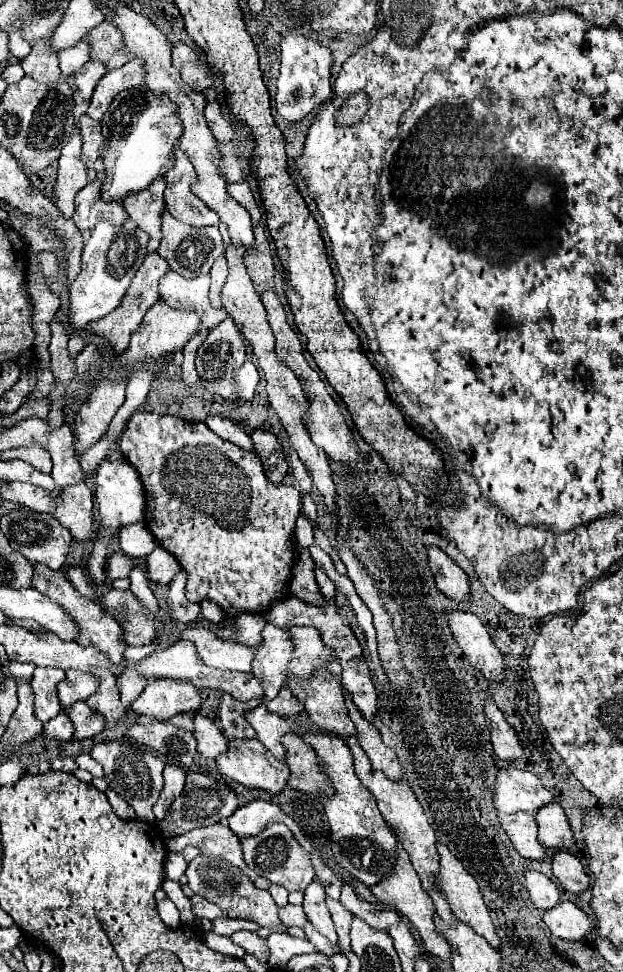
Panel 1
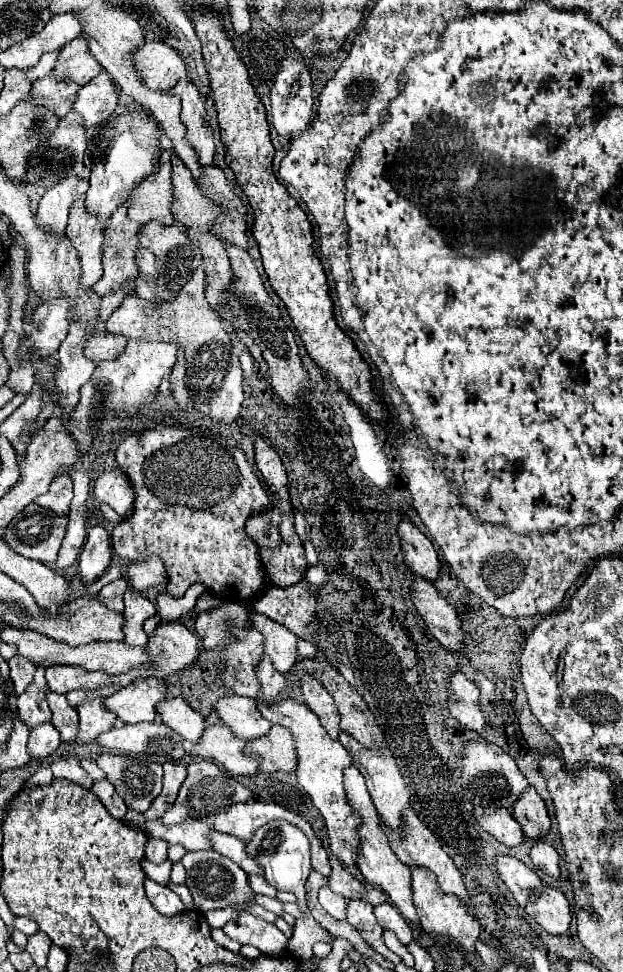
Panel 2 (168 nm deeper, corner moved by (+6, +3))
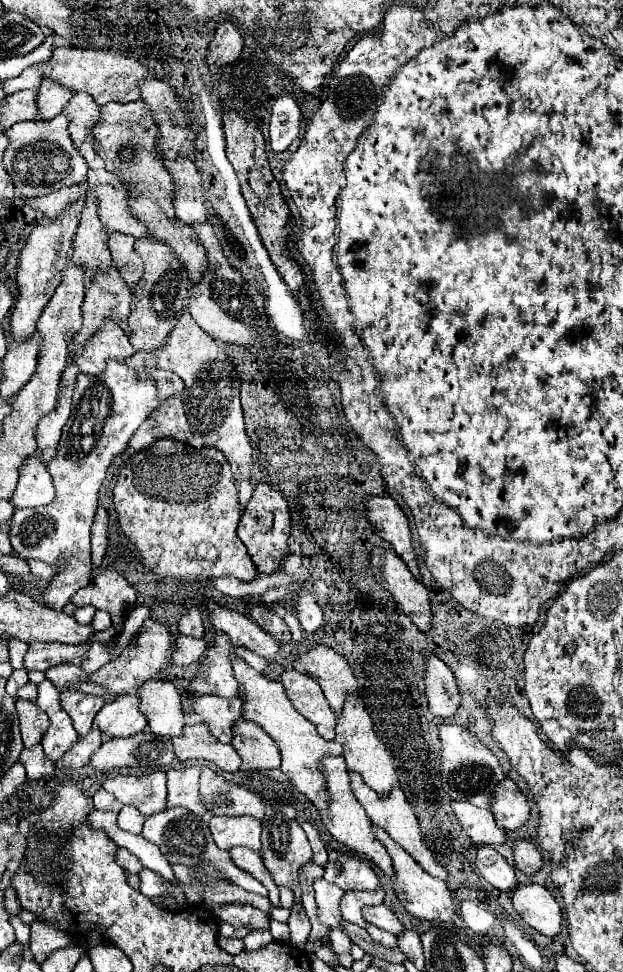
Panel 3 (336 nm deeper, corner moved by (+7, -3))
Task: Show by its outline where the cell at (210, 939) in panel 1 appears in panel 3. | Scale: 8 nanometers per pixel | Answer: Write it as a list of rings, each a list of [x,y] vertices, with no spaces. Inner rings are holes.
[[[220,936],[218,938],[218,944],[228,954],[240,954],[244,950],[244,942],[240,938],[224,938],[224,936]]]

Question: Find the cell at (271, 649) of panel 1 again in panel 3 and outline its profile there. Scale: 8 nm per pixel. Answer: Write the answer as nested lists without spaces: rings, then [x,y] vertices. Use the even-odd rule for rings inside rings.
[[[214,632],[212,646],[208,648],[196,676],[190,682],[192,694],[214,694],[222,698],[234,698],[238,684],[232,676],[230,654],[236,648],[230,644],[224,632]]]

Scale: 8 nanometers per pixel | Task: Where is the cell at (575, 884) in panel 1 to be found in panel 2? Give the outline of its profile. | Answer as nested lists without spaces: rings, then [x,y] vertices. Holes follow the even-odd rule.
[[[539,840],[539,842],[531,848],[531,860],[533,860],[533,864],[535,864],[541,872],[545,872],[545,874],[549,874],[549,876],[553,876],[553,878],[561,878],[561,868],[559,868],[561,856],[559,856],[559,852],[557,852],[551,844]]]

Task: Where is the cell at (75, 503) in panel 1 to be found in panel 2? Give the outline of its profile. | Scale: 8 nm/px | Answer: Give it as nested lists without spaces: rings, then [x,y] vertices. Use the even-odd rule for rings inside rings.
[[[61,474],[57,476],[51,486],[49,486],[49,492],[35,498],[35,502],[43,508],[49,508],[53,510],[55,514],[67,514],[69,512],[69,504],[73,500],[73,480],[71,476],[67,474]]]

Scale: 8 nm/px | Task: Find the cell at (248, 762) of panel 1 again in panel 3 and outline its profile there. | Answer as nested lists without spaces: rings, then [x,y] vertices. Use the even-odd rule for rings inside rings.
[[[206,724],[184,726],[184,732],[172,738],[174,754],[178,760],[208,760],[226,772],[236,772],[240,768],[240,756],[230,744],[216,740]]]

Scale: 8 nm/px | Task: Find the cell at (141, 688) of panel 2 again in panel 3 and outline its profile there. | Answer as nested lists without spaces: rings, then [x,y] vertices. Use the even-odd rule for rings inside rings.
[[[118,696],[114,702],[102,706],[102,710],[94,718],[94,726],[98,726],[110,738],[134,736],[146,726],[146,718],[138,706],[138,696]]]

